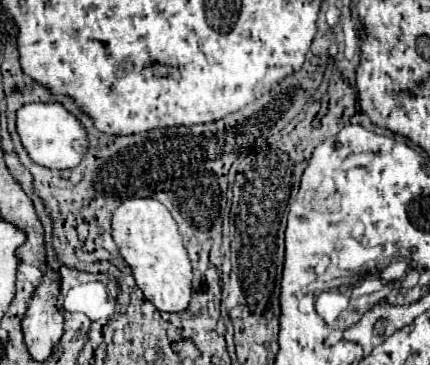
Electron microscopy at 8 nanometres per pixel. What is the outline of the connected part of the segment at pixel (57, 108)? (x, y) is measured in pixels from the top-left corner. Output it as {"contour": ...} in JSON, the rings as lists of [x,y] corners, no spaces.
{"contour":[[[29,103],[17,109],[17,133],[33,163],[47,169],[73,169],[83,159],[89,141],[81,123],[61,103]]]}

